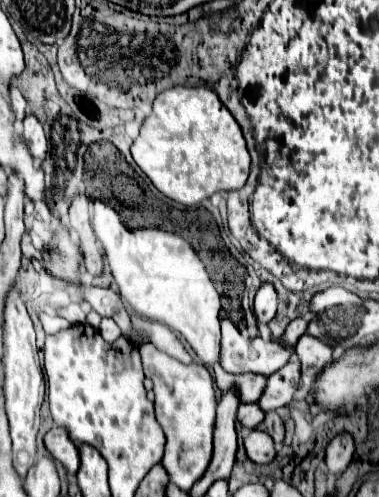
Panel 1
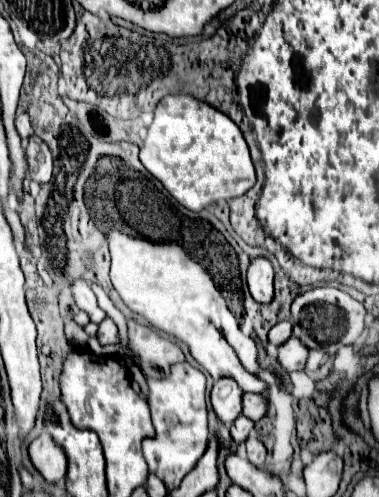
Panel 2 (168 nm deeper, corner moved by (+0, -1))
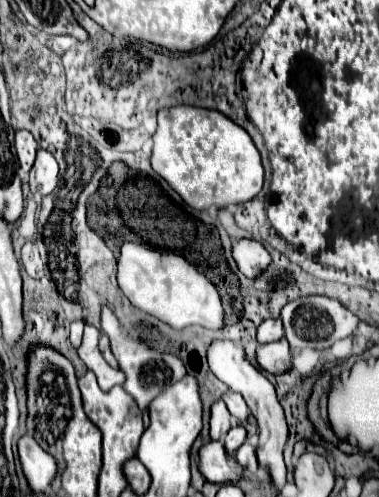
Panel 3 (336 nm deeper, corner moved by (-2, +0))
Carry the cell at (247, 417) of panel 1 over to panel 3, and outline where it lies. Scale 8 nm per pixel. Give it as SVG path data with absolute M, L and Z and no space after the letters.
M234 425L234 427L228 431L226 443L224 443L228 455L234 455L234 451L236 451L244 441L246 441L246 429L244 429L242 425Z

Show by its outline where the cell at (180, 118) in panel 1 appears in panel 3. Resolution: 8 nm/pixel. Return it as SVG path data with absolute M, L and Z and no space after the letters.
M164 107L158 111L152 169L196 211L250 201L262 189L264 169L250 135L226 115L200 107Z

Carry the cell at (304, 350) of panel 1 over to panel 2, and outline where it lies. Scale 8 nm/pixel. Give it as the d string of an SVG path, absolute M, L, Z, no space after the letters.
M290 336L290 340L278 346L278 362L286 372L304 370L306 358L308 358L308 348L304 348L300 340L296 340L294 336Z

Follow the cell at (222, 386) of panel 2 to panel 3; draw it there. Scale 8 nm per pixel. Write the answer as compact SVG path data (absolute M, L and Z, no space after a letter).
M218 399L212 405L212 417L210 417L210 437L220 439L228 433L230 429L230 411L226 411L226 403Z

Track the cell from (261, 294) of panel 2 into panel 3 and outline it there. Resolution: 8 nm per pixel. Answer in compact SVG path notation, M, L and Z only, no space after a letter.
M240 239L234 245L234 259L238 263L238 269L248 279L256 279L266 267L270 267L270 253L260 241L252 239Z

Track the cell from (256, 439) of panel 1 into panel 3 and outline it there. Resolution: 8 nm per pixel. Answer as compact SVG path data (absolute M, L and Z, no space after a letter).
M244 443L244 445L236 451L238 463L240 463L248 473L256 473L256 469L258 469L258 459L256 459L254 451L256 451L256 449L254 449L250 443Z

